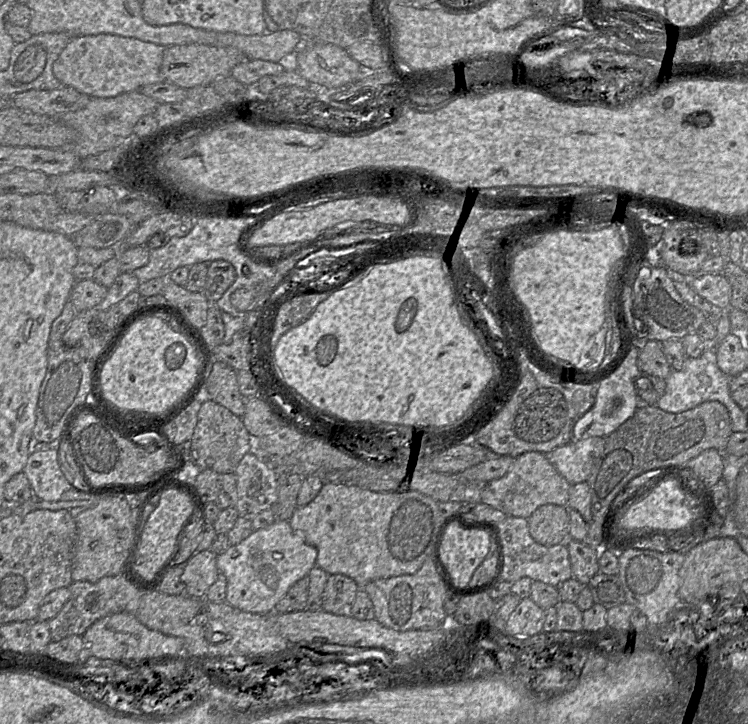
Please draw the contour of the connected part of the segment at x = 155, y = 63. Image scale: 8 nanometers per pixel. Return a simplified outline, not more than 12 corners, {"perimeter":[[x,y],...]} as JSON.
{"perimeter":[[111,34],[72,37],[62,86],[110,98],[162,81],[164,48]]}

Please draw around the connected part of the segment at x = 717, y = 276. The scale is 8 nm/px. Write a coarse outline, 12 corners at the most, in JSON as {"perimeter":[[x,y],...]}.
{"perimeter":[[698,273],[689,285],[711,304],[730,308],[722,273]]}

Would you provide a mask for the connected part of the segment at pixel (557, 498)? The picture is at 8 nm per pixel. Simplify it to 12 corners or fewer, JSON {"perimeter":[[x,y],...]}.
{"perimeter":[[547,454],[514,459],[483,486],[481,502],[528,518],[566,506],[568,481]]}

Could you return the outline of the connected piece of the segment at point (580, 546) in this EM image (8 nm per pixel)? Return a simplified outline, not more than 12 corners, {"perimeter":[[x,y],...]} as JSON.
{"perimeter":[[573,539],[567,548],[572,576],[587,585],[599,572],[600,548]]}

